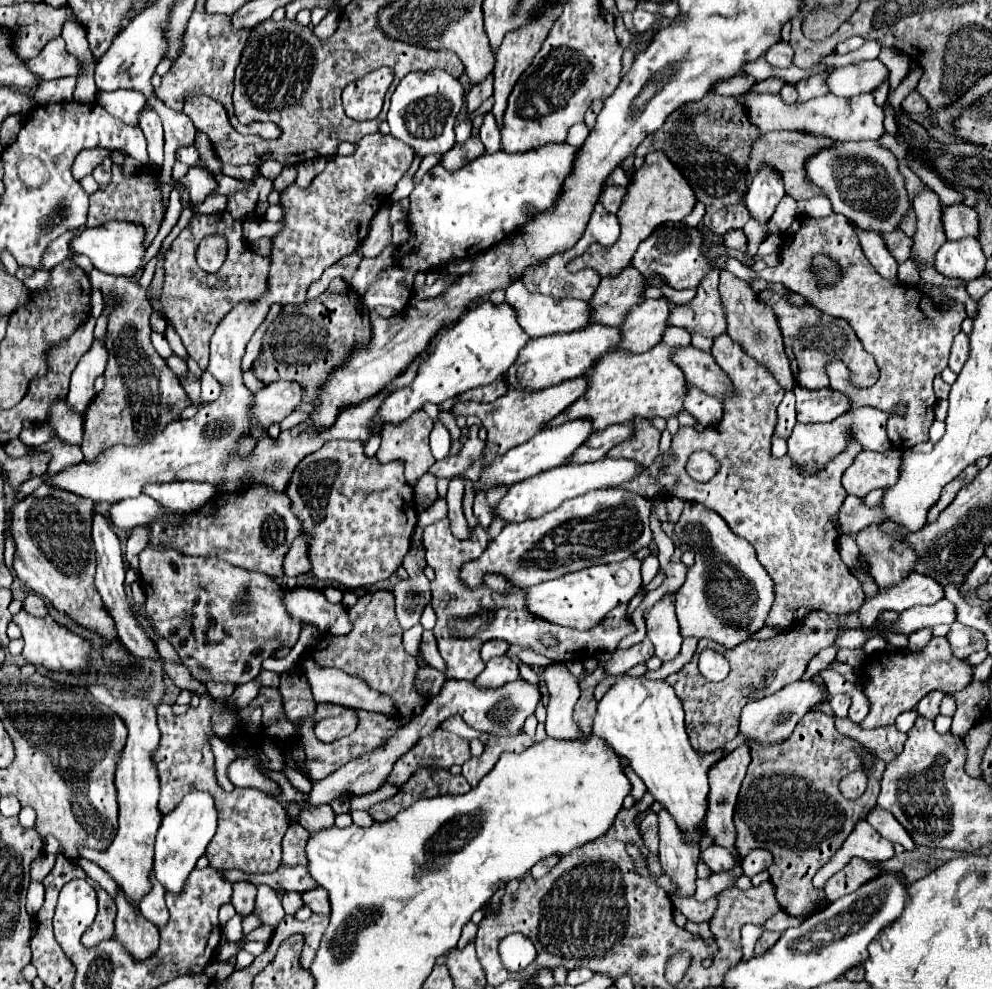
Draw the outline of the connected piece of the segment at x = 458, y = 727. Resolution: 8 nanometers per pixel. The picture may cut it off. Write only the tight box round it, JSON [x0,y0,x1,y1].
[443,714,483,740]

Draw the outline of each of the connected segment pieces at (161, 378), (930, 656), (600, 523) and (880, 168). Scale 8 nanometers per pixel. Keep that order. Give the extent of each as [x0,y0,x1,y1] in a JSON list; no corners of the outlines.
[[81,270,189,462],[861,636,971,728],[461,488,653,588],[807,142,907,232]]

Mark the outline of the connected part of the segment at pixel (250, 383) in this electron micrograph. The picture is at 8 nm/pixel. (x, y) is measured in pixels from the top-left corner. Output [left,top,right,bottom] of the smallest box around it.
[242,369,266,393]

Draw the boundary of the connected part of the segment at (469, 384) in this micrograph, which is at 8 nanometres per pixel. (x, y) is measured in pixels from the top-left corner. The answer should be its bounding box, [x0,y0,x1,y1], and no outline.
[379,300,531,424]

